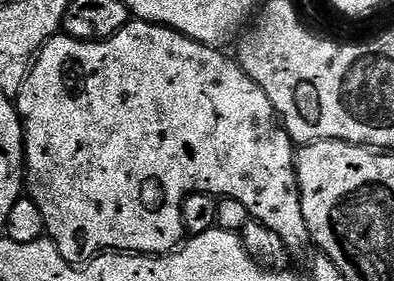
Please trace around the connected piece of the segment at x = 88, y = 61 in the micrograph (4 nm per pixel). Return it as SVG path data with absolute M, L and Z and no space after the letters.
M137 18L131 19L130 23L107 40L77 40L59 34L52 37L35 56L24 86L16 98L16 107L18 115L22 117L22 138L26 145L25 195L32 202L36 202L40 215L44 217L46 236L69 264L85 265L107 250L143 256L165 256L166 253L173 252L187 235L182 217L182 203L191 192L209 192L219 197L236 198L236 202L244 202L244 206L250 211L250 218L280 234L287 249L294 250L311 243L310 231L304 222L302 195L298 189L298 175L294 165L296 145L282 127L272 102L268 102L268 94L264 94L264 90L260 90L260 86L256 86L256 82L248 78L237 59L230 57L229 60L217 47L196 42L183 32L173 32L162 24L150 24Z

